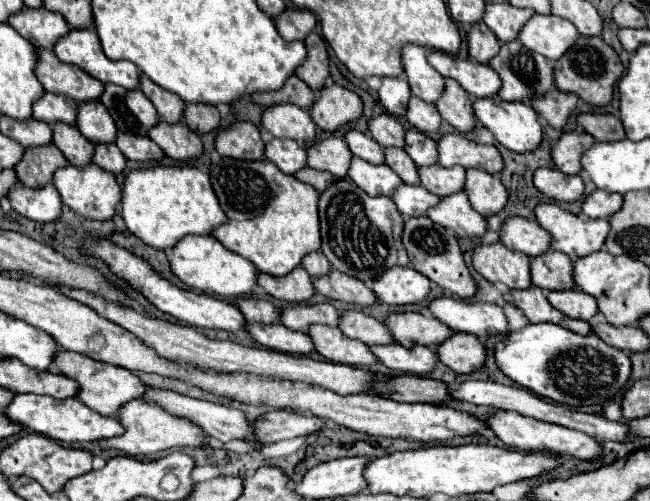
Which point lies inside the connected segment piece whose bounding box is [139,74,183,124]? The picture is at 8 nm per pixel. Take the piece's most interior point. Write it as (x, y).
(169, 107)

